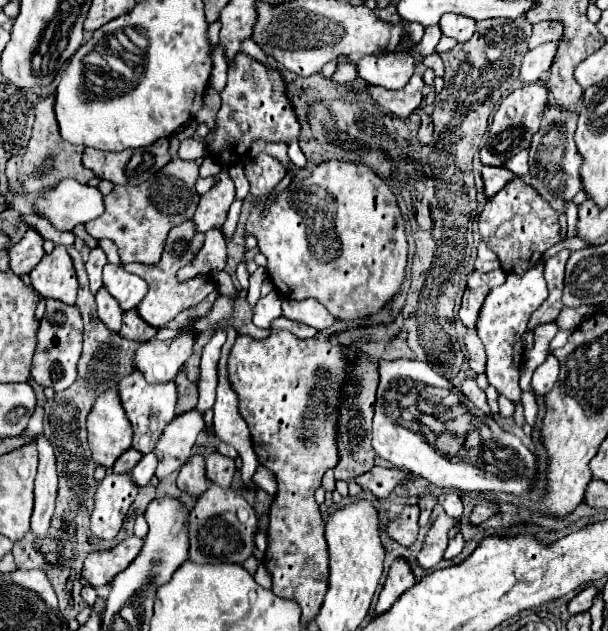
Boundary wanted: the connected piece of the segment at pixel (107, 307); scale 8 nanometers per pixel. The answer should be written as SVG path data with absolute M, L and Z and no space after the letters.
M100 288L96 294L96 312L98 318L102 320L102 324L114 334L120 332L122 326L122 310L118 306L118 302L106 292L106 288Z

